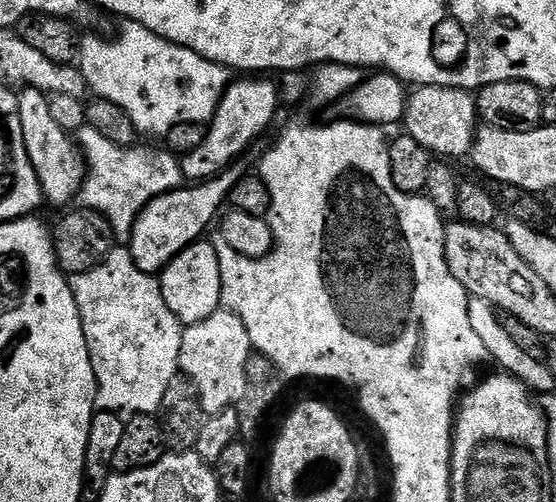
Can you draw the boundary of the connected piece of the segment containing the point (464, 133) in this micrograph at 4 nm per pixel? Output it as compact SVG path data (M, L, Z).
M419 85L409 94L404 118L405 136L416 139L420 147L442 159L462 157L471 152L480 128L478 102L473 92L439 85Z

